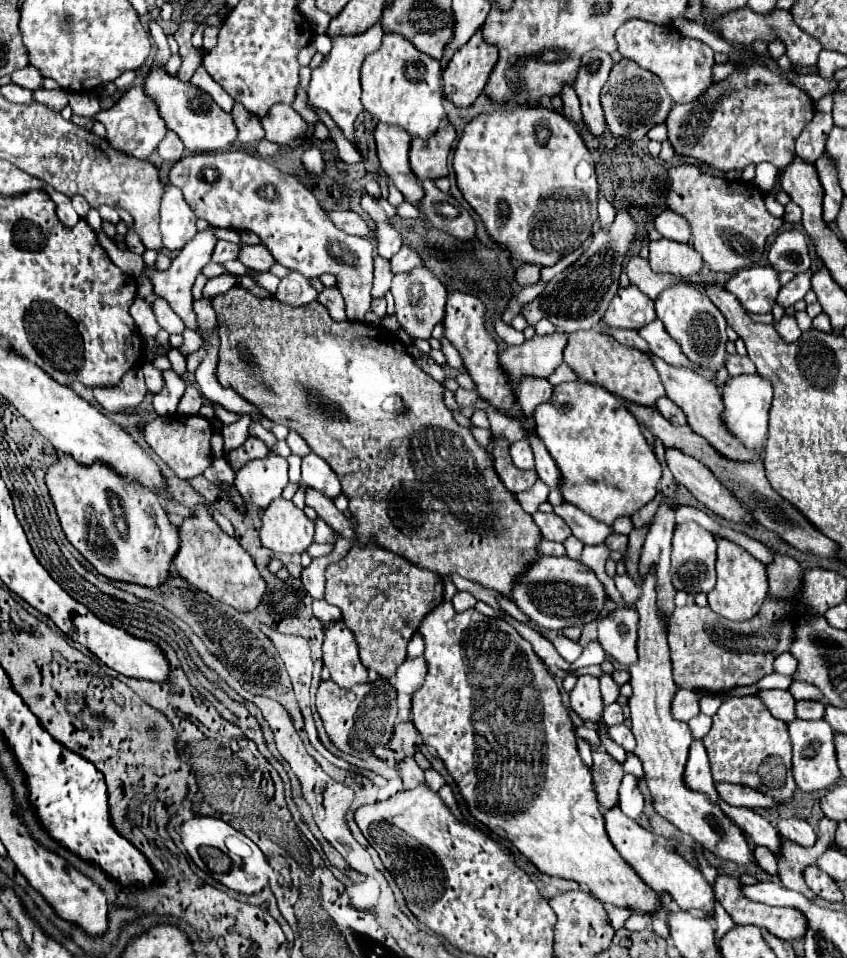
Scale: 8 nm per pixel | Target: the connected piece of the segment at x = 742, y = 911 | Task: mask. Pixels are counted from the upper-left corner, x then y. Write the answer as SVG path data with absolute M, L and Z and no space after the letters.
M718 875L714 881L714 893L718 903L728 911L728 915L734 919L736 925L756 925L756 927L764 927L768 929L774 937L782 939L782 941L790 941L790 939L802 939L806 933L806 917L790 907L770 907L770 905L762 905L762 903L754 903L750 899L746 899L742 895L742 883L738 877L730 877L730 875Z

